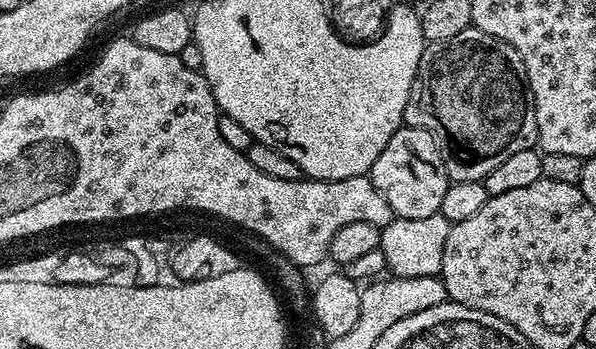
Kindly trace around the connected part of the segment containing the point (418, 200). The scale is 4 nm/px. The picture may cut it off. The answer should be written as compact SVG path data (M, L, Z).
M420 127L397 129L395 135L391 135L391 143L379 151L379 159L375 159L367 176L375 191L391 203L394 218L403 219L427 219L440 213L443 195L447 195L447 187L451 183L437 141Z

